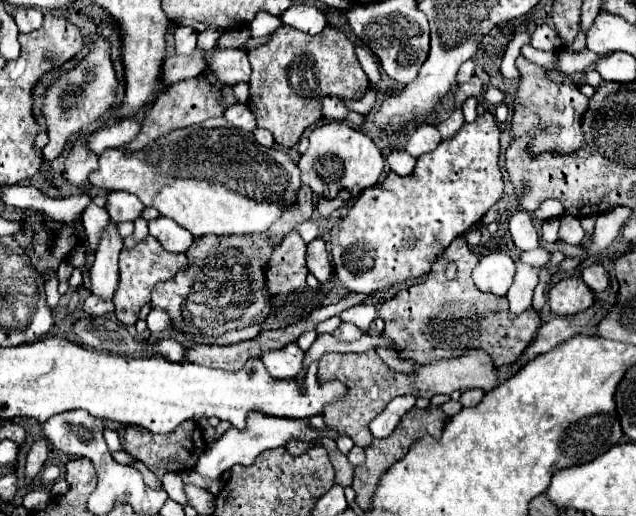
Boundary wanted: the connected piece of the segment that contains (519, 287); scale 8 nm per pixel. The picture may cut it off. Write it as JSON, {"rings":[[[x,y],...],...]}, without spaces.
{"rings":[[[517,262],[517,274],[515,274],[515,282],[507,292],[509,304],[511,304],[511,312],[513,314],[521,314],[527,306],[531,306],[531,298],[533,298],[533,290],[539,282],[539,272],[541,268],[533,268],[525,262]]]}

